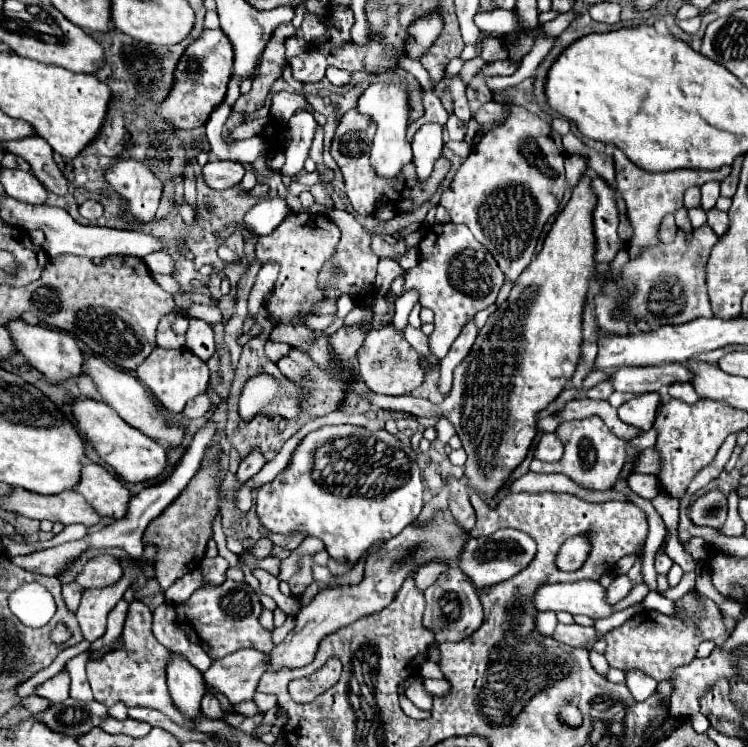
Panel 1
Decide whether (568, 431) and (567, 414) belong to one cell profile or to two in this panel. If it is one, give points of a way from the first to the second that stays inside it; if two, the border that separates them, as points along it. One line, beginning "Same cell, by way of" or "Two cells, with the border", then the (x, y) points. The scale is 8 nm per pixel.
Two cells, with the border (562, 422), (600, 416), (603, 422), (613, 431), (613, 434), (616, 434), (619, 438), (626, 439)

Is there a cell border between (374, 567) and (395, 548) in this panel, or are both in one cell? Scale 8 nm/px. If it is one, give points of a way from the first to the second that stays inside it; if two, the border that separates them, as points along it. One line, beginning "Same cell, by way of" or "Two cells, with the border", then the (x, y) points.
Same cell, by way of (386, 560)

